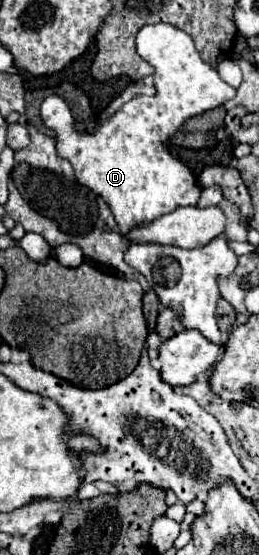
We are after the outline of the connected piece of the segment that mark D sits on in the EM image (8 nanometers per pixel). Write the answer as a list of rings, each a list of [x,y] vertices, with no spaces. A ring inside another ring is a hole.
[[[147,24],[139,30],[137,54],[155,66],[155,96],[135,96],[111,118],[95,120],[91,130],[77,130],[71,108],[61,96],[47,96],[41,104],[41,118],[55,132],[59,156],[71,162],[79,184],[89,186],[111,208],[115,222],[125,234],[139,224],[157,220],[163,214],[199,202],[201,186],[193,172],[177,160],[169,148],[169,138],[195,114],[213,110],[235,96],[215,68],[203,62],[189,34],[171,24]]]

